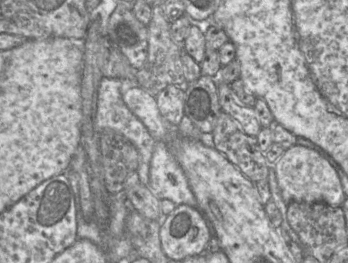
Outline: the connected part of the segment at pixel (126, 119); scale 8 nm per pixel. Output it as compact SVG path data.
M103 77L99 83L97 106L94 116L94 130L100 134L103 130L112 130L127 138L139 153L139 164L136 173L140 184L144 186L149 182L149 168L153 150L157 141L151 136L145 125L125 105L122 93L137 85L134 79L117 79Z

